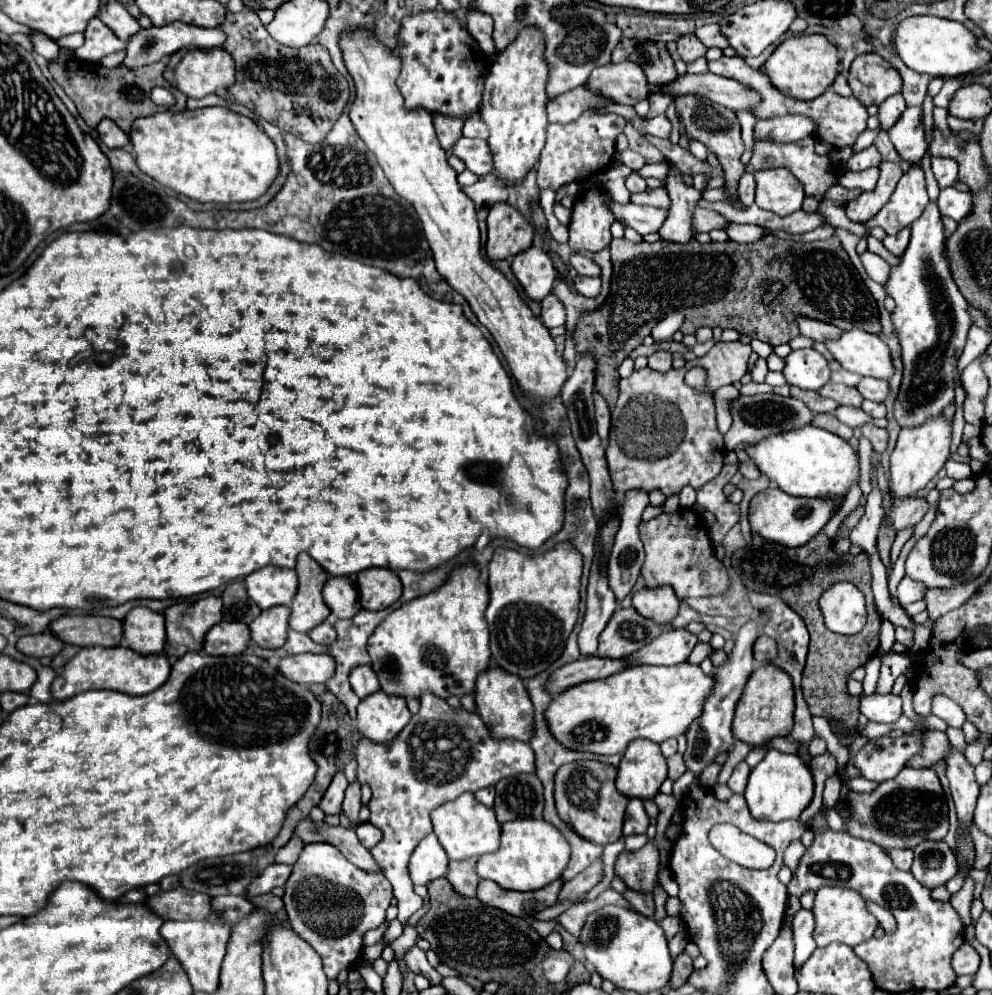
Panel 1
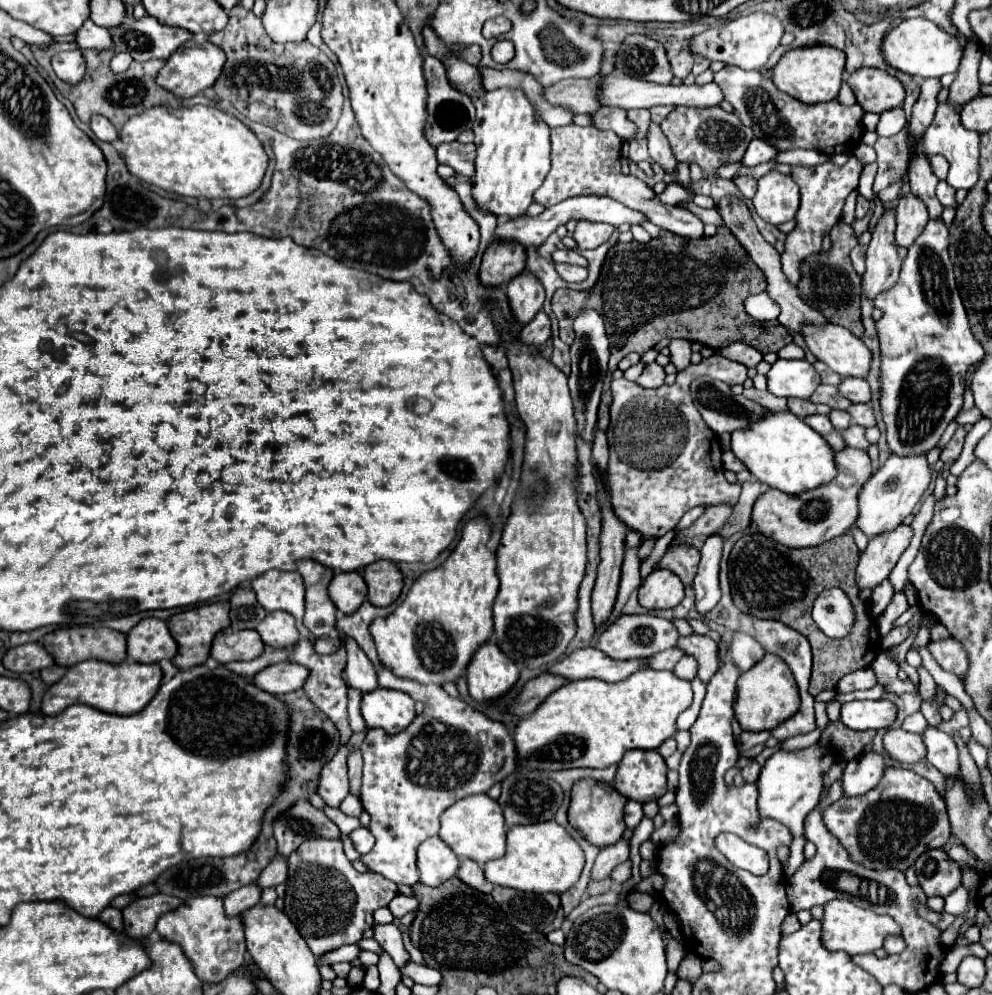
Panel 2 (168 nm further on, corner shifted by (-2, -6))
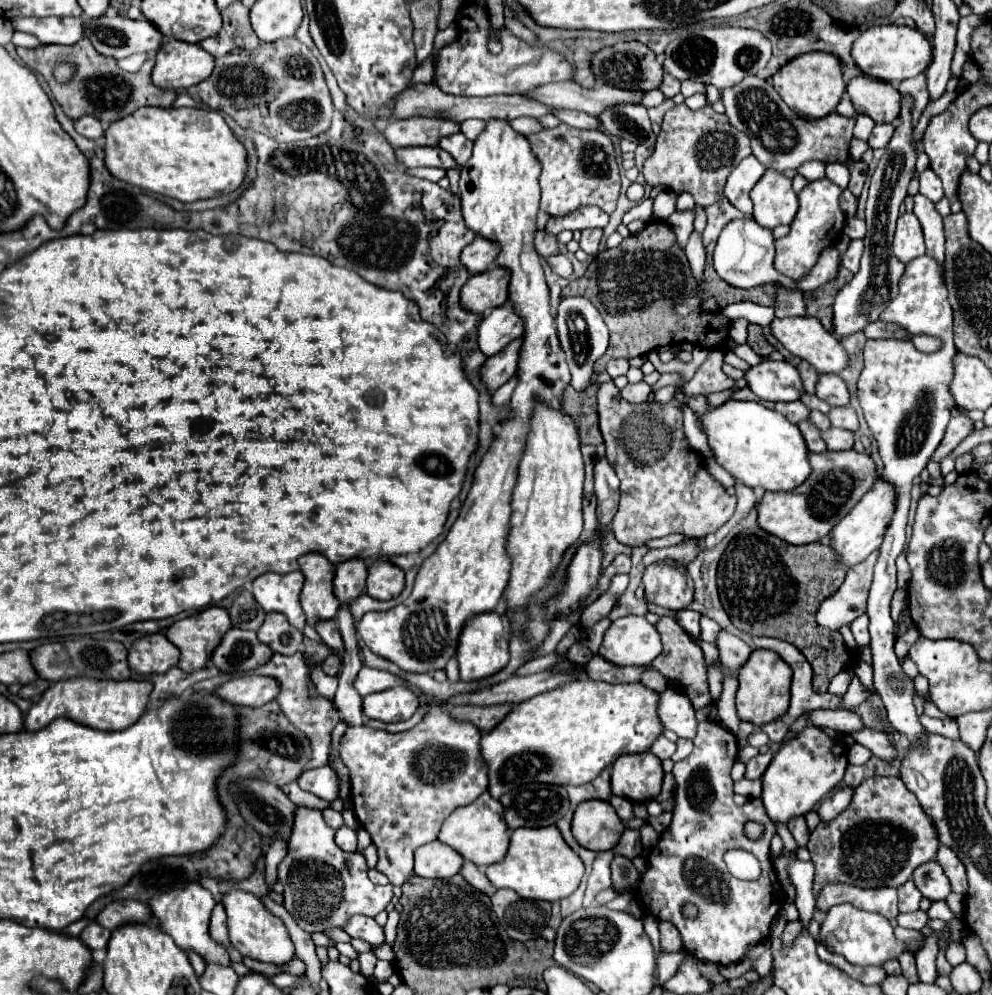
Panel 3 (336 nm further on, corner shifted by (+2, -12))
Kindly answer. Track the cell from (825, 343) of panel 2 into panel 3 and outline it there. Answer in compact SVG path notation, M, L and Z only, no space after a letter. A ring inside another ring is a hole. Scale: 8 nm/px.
M796 316L796 318L774 318L770 322L770 332L772 336L794 356L806 360L808 364L812 364L820 374L828 374L834 372L838 374L840 370L844 370L848 366L848 354L842 348L840 340L834 338L828 330L822 328L822 324L818 320L814 320L812 316Z

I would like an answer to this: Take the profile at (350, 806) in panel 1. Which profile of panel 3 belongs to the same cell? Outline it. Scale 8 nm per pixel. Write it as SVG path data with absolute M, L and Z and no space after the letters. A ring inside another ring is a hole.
M350 604L340 606L336 620L344 640L344 668L338 676L338 692L334 702L340 710L340 718L348 722L348 726L358 726L366 722L366 716L362 712L362 698L352 686L358 670L362 668L362 660L358 656L358 636L356 636L354 620L350 614Z

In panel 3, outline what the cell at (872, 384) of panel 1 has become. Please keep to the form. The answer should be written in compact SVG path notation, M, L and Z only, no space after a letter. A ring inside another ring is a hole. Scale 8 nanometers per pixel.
M818 374L816 396L820 396L820 400L828 402L830 406L848 406L850 404L848 388L838 374Z

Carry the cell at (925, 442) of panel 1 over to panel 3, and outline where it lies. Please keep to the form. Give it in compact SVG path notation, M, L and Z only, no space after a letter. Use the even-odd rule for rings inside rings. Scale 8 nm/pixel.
M878 478L874 488L832 528L832 532L830 532L832 544L830 546L838 554L838 558L836 558L838 564L842 564L846 568L852 568L852 566L860 564L868 554L872 554L874 550L880 548L886 526L888 526L888 522L894 514L894 500L896 500L894 488Z

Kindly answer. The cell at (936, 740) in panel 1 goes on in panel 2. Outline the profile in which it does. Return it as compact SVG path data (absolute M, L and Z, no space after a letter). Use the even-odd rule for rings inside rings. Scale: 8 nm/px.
M890 728L884 734L884 748L892 758L896 758L902 764L916 764L926 758L922 736L904 732L902 728Z

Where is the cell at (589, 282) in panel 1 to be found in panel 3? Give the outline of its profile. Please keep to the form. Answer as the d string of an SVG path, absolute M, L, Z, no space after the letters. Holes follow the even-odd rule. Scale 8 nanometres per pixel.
M554 254L554 256L548 256L546 258L546 262L550 264L550 268L552 268L552 272L554 274L558 274L558 276L570 276L572 274L572 264L570 264L570 260L564 256L564 254Z

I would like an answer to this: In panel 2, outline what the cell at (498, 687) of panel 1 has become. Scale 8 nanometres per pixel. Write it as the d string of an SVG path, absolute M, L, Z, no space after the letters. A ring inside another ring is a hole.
M484 644L468 666L468 690L478 704L502 698L520 678L516 664L498 646Z

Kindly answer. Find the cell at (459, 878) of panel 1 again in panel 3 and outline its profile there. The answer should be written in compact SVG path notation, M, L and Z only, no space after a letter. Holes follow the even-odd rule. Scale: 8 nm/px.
M464 862L460 874L462 874L474 888L478 888L480 892L484 892L484 894L488 894L488 896L492 896L492 894L496 892L496 888L494 888L494 886L490 884L490 880L486 878L484 870L478 868L476 864L472 864L472 862Z

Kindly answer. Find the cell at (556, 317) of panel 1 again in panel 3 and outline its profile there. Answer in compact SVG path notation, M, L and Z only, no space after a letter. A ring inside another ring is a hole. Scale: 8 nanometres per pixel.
M522 338L514 340L502 352L498 352L496 356L490 356L486 360L484 368L480 368L480 378L490 394L494 394L502 384L506 384L516 374L520 342L522 342Z

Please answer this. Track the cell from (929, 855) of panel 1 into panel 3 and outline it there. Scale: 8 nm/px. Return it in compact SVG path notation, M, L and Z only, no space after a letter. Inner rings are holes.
M934 860L916 868L916 872L912 874L912 880L916 888L922 892L922 896L928 898L930 902L944 900L950 894L950 882L944 876L944 870L940 868L940 864Z

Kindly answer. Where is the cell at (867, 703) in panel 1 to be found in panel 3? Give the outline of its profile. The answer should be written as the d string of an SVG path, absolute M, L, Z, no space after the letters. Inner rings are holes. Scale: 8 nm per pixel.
M810 710L808 718L816 728L830 728L840 734L862 730L862 720L850 710Z

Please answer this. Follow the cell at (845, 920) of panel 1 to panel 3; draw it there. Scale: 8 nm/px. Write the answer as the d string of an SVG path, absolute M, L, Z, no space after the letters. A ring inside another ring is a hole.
M852 904L832 906L826 912L818 940L830 952L844 956L850 964L856 964L856 966L884 966L884 962L894 960L904 952L904 944L896 940L894 928L884 916L854 908Z

